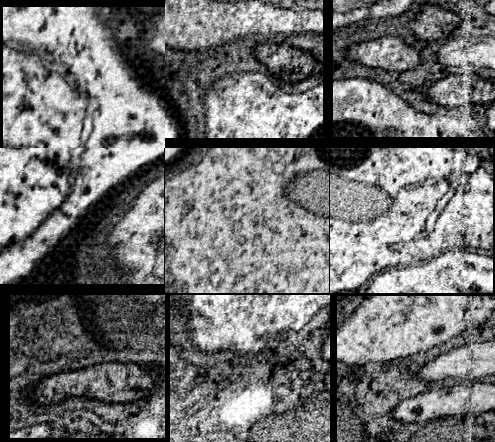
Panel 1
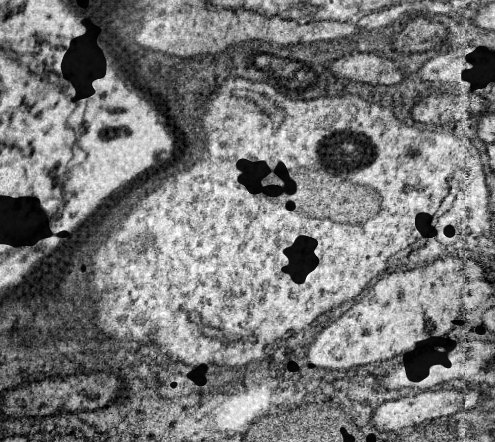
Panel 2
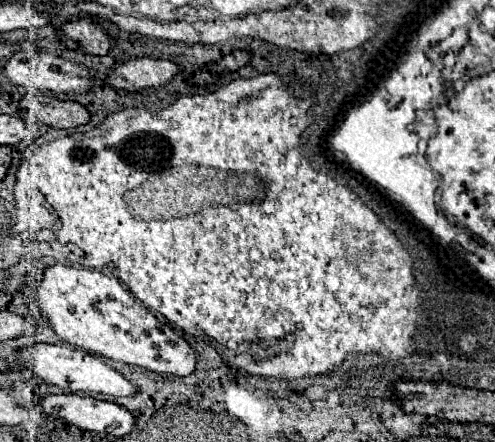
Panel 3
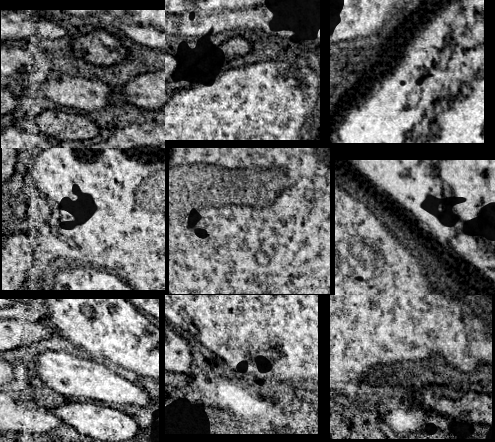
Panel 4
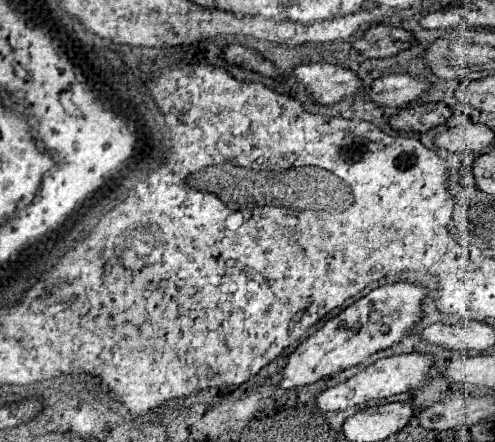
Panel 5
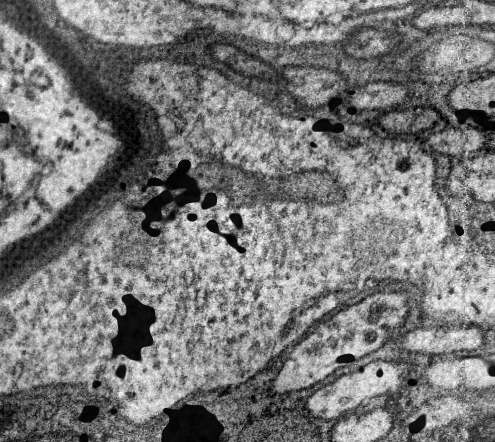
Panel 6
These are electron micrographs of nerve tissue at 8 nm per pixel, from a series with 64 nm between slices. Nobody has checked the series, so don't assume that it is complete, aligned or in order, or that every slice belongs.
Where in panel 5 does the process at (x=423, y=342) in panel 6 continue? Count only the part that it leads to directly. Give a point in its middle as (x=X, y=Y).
(x=467, y=335)

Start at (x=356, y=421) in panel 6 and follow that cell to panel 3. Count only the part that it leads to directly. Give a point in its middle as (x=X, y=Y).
(x=90, y=415)

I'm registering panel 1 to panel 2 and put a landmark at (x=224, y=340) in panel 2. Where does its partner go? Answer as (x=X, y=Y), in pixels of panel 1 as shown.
(x=228, y=340)

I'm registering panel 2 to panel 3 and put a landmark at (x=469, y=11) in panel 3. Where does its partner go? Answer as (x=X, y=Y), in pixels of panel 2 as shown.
(x=25, y=11)

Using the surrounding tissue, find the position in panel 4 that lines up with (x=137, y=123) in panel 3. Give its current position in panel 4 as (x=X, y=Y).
(x=138, y=133)

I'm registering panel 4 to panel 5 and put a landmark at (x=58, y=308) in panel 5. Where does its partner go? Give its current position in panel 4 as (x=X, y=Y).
(x=433, y=305)

